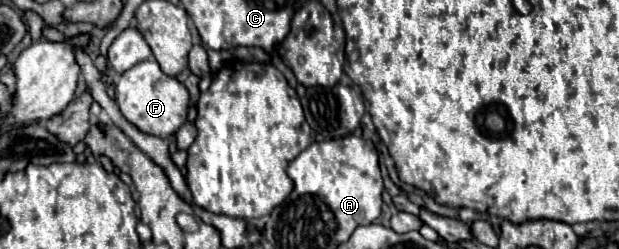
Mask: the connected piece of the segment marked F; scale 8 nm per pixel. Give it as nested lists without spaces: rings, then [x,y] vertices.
[[[144,60],[124,72],[116,82],[116,102],[124,118],[140,132],[158,138],[172,138],[186,122],[190,96],[186,86],[180,84],[176,78],[166,76],[156,60]]]

